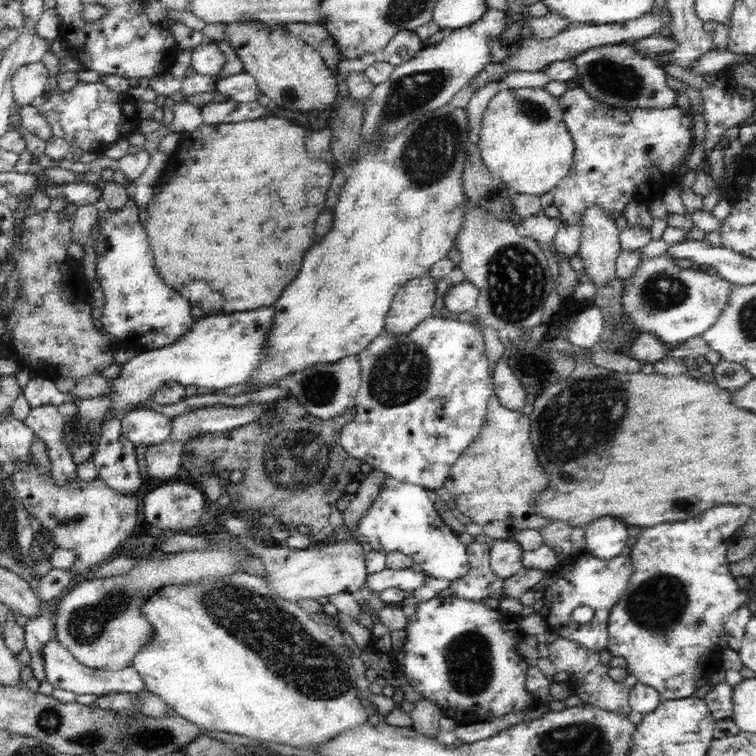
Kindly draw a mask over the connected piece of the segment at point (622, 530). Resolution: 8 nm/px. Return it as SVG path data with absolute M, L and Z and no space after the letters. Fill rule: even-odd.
M602 516L602 520L594 520L583 527L586 533L586 552L598 559L611 559L627 548L629 526L624 521Z

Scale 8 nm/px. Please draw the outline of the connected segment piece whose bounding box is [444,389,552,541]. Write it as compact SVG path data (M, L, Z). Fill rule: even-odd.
M493 389L487 409L483 427L452 465L444 487L451 492L460 513L483 526L484 535L491 541L510 539L520 530L539 530L552 520L533 512L534 501L549 482L530 442L530 417L522 410L504 408Z

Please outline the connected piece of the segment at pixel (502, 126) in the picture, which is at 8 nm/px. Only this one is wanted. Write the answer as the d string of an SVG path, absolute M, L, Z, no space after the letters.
M502 87L482 114L478 142L488 170L502 179L510 192L542 196L553 191L568 174L575 154L572 136L565 124L558 97L543 88Z

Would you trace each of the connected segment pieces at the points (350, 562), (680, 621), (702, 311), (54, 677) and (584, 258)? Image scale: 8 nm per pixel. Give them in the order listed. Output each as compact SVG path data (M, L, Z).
M345 539L342 544L332 544L325 541L306 547L306 550L297 550L287 547L284 543L274 543L266 550L261 551L264 563L264 582L272 594L280 596L293 604L302 599L318 599L320 596L332 596L340 593L358 594L368 578L366 571L366 554L363 544L357 540Z
M740 504L717 505L716 508L710 508L705 512L698 513L697 516L690 517L689 520L644 527L637 536L636 544L631 548L630 556L633 562L633 573L628 581L627 589L621 594L619 602L612 608L608 623L609 641L607 647L613 656L625 658L627 662L626 669L629 674L636 676L638 682L655 688L661 694L663 701L685 699L692 696L696 690L708 683L710 673L719 668L719 657L723 651L720 640L725 635L724 618L734 610L748 604L748 600L750 600L750 590L746 586L740 588L740 584L736 583L736 579L728 567L731 562L727 558L727 549L737 538L738 528L748 522L753 512L752 508Z
M670 256L652 258L639 264L638 270L626 280L623 288L622 312L628 326L636 334L652 333L664 343L679 345L694 336L701 336L715 322L733 284L719 277L710 276L698 267L680 268Z
M52 637L40 650L42 660L44 660L45 680L50 682L54 689L62 689L78 695L95 694L95 696L107 695L113 692L118 693L140 693L145 688L145 681L140 673L133 666L120 670L100 670L98 668L88 668L67 649L60 644L56 638Z
M590 204L588 208L584 208L579 227L581 228L579 256L584 271L589 278L588 282L592 282L596 288L600 288L616 278L616 258L621 251L620 230L616 227L614 219L610 218L598 204Z

